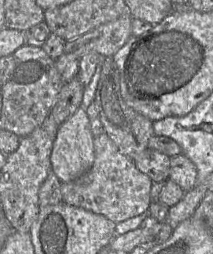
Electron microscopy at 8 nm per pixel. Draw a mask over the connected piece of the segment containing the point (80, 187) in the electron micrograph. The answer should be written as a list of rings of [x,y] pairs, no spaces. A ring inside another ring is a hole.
[[[105,132],[94,137],[94,151],[94,163],[88,172],[72,182],[61,183],[63,202],[103,215],[116,224],[149,213],[151,178],[142,173],[132,159],[120,153]]]

